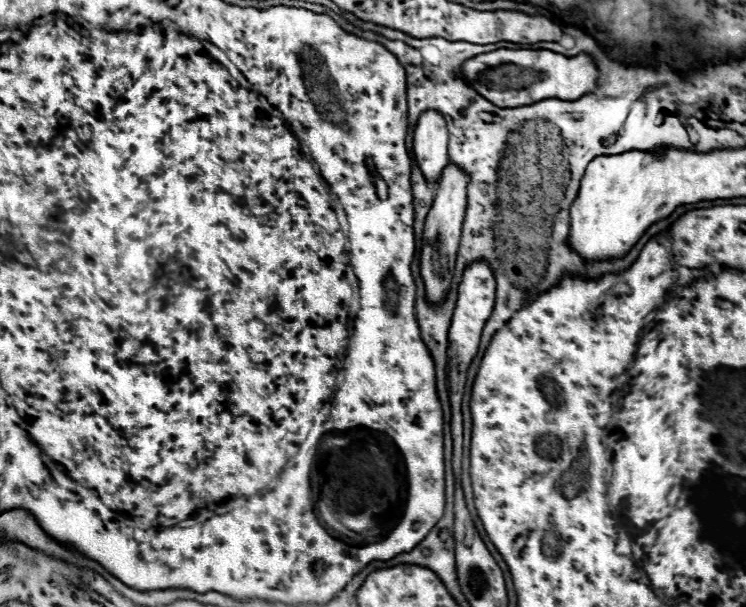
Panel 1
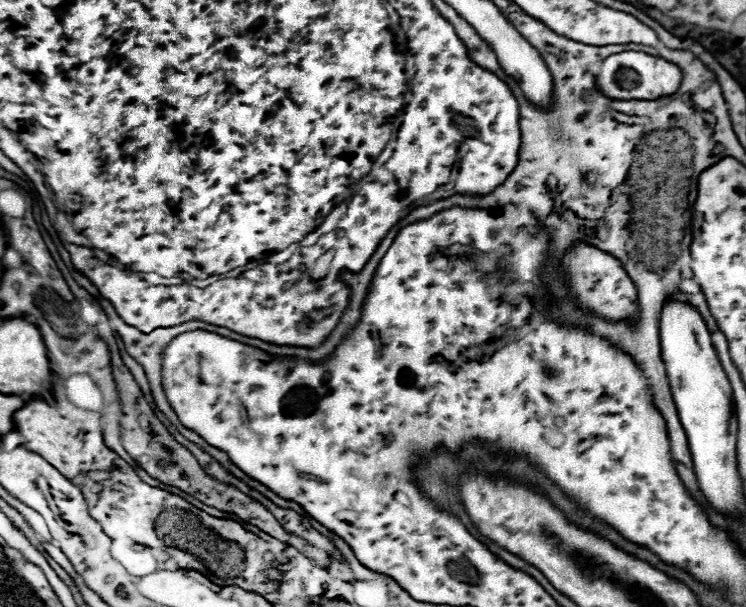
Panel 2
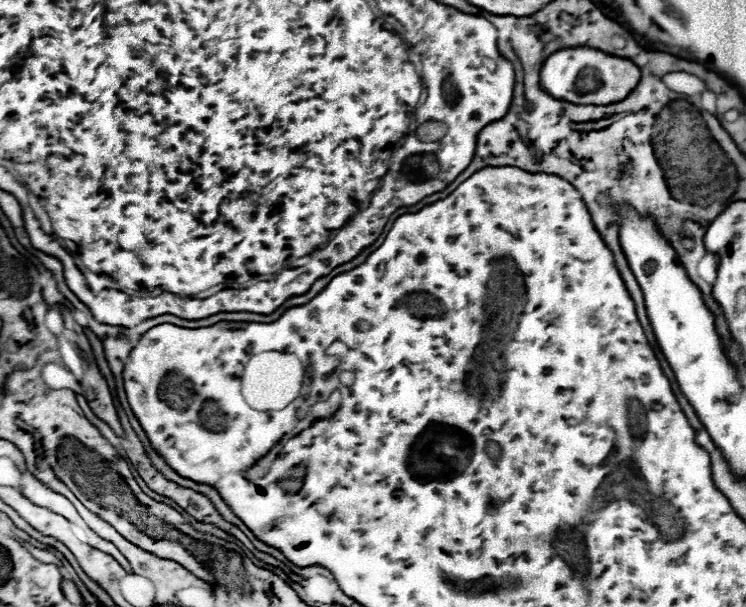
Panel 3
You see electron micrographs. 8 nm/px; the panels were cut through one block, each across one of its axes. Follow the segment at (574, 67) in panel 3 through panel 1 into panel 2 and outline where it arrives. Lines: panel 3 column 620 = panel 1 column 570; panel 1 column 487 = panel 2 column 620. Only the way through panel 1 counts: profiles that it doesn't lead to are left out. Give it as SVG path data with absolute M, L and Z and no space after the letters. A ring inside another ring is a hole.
M620 52L620 54L612 54L608 56L598 72L598 86L600 90L610 96L610 98L618 98L618 100L656 100L660 96L670 96L680 88L682 82L682 70L660 58L660 56L650 56L646 52Z

